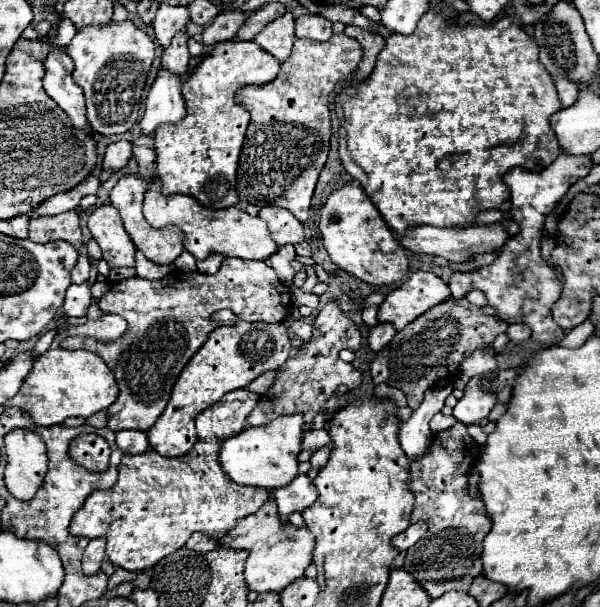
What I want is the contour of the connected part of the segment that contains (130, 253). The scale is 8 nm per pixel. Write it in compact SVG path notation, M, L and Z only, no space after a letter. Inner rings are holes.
M99 205L89 215L89 231L103 251L103 259L109 267L133 267L135 265L135 245L123 223L119 211L113 205Z

